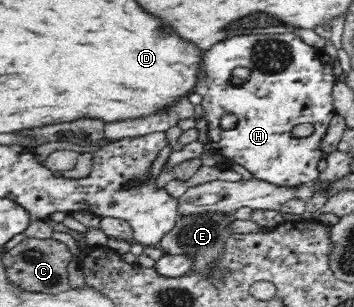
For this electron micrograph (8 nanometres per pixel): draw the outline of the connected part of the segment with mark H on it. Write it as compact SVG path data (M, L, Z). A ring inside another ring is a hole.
M294 32L249 33L233 35L213 45L203 57L203 75L196 85L196 93L201 95L200 104L207 120L208 140L213 151L224 156L227 161L238 163L253 174L254 179L271 183L282 189L295 189L317 181L318 162L322 159L319 143L335 115L333 88L336 84L333 73L335 61L324 48L315 48L303 42ZM237 67L251 70L249 79L235 87L231 73ZM225 114L234 114L238 121L234 128L221 128L220 121ZM300 123L311 123L315 133L302 138L292 136L291 130Z

